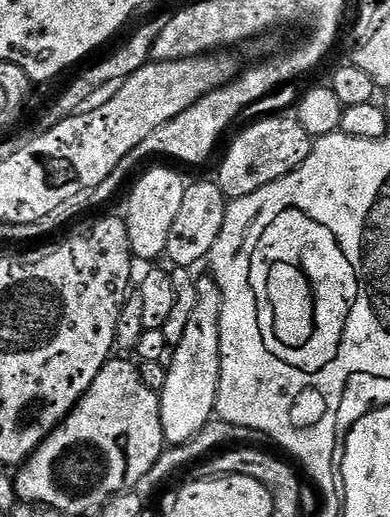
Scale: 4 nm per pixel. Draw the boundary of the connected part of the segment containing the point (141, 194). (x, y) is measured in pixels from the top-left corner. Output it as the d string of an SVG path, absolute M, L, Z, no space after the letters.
M148 169L132 182L133 190L131 185L128 190L129 202L125 205L125 213L123 212L129 246L138 262L165 257L167 235L171 235L171 227L175 227L175 215L179 215L179 207L183 207L187 184L186 178L181 178L173 169Z

